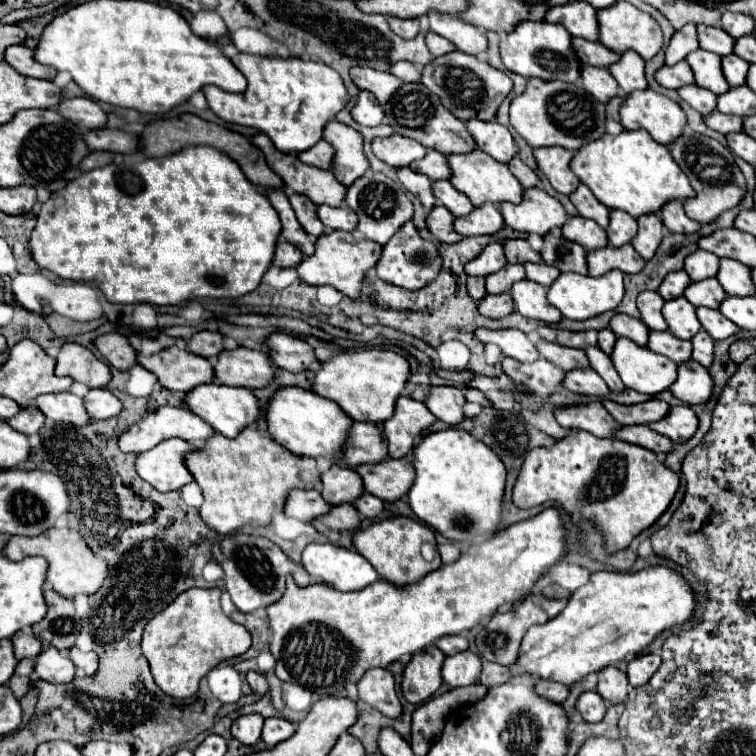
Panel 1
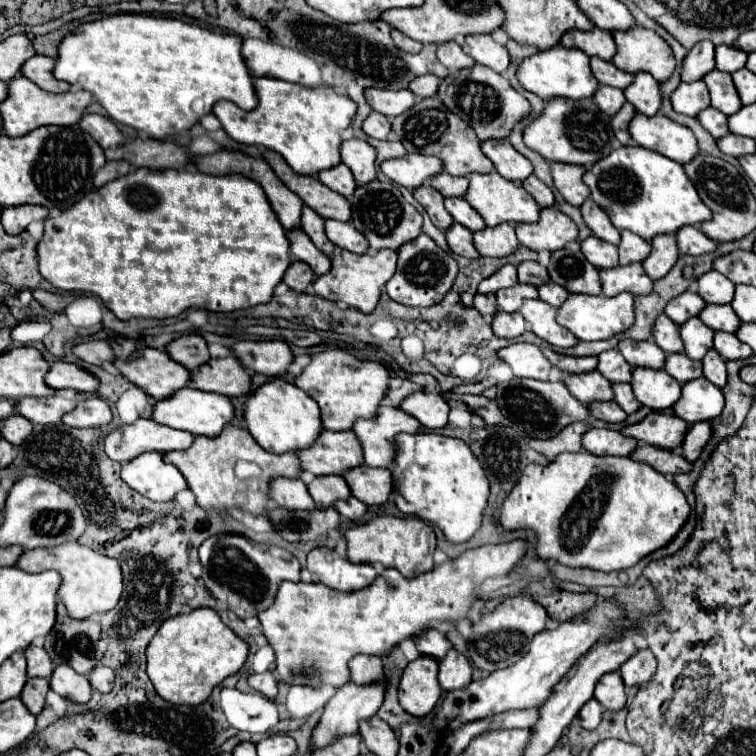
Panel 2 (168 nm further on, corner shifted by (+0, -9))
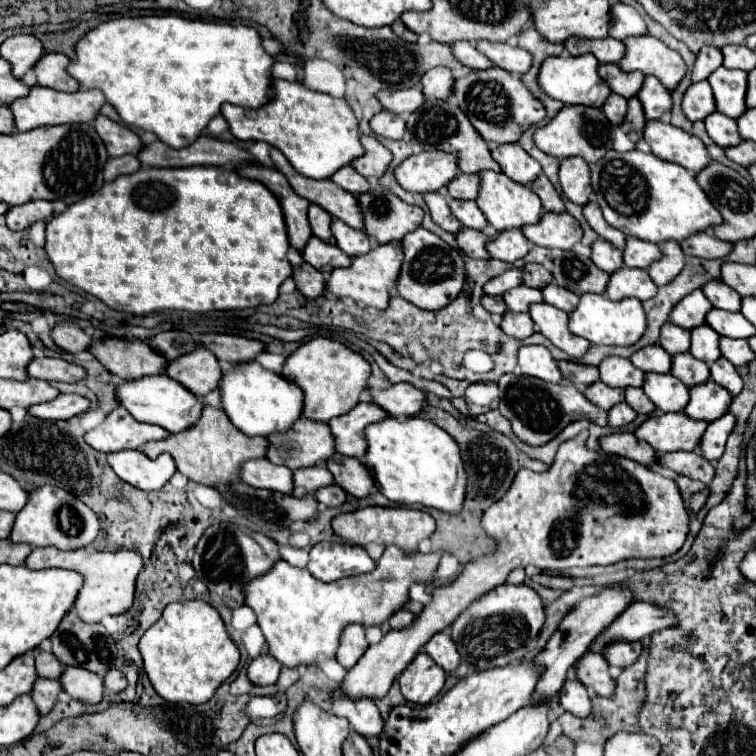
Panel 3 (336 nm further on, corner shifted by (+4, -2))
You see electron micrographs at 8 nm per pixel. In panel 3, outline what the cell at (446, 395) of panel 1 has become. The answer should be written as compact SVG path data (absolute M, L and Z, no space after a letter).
M410 382L392 384L386 390L372 388L370 394L372 394L372 402L382 406L390 416L396 416L396 418L416 416L418 410L422 410L426 404L424 392L412 386Z

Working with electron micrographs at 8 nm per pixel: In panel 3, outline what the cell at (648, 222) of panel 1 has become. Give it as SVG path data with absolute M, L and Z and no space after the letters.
M662 242L660 250L662 250L662 258L658 262L654 262L654 266L650 266L650 270L648 270L648 274L656 286L662 286L662 284L668 284L670 280L674 280L686 262L686 256L678 242Z

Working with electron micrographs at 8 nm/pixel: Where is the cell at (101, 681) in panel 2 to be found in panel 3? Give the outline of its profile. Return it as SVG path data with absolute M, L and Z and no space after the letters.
M110 668L104 676L104 686L108 690L114 690L114 692L120 692L126 688L126 678L122 676L122 672L118 672L116 668Z

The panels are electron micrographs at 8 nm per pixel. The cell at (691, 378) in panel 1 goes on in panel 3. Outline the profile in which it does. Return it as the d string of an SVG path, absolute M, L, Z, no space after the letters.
M708 378L702 386L690 388L690 402L686 404L684 412L694 420L712 422L728 412L730 400L730 392L718 386L712 378Z

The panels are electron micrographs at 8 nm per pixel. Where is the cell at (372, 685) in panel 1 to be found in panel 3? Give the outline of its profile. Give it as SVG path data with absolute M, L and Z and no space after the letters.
M350 624L342 632L336 660L348 670L358 662L358 658L366 652L366 648L368 648L368 640L366 640L364 628L358 624Z

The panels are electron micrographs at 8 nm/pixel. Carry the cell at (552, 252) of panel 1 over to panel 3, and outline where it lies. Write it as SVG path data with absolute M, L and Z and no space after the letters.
M570 250L554 258L552 276L558 286L568 288L580 296L584 292L602 294L606 290L610 274L600 270L588 256Z

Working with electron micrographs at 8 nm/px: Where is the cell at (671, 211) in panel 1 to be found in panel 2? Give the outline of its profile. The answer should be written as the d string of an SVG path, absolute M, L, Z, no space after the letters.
M696 227L682 229L682 233L676 233L676 241L678 241L680 253L692 255L692 257L704 255L704 253L714 253L718 249L718 241L712 241Z

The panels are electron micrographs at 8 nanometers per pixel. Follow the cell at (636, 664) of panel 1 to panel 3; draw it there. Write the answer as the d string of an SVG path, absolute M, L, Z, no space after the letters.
M614 642L604 654L610 666L626 668L638 660L638 654L642 654L642 642Z

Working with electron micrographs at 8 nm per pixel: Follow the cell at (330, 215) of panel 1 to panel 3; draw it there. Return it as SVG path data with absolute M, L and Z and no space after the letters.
M332 220L332 234L336 238L336 244L340 250L344 250L350 258L366 254L370 250L368 236L362 230L354 230L346 226L342 220Z

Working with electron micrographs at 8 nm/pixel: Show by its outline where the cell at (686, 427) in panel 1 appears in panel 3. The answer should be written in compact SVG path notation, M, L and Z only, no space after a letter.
M728 412L722 418L716 418L714 422L710 422L708 430L702 434L702 442L698 442L702 456L706 456L710 462L718 460L724 452L724 444L732 428L734 428L734 416Z

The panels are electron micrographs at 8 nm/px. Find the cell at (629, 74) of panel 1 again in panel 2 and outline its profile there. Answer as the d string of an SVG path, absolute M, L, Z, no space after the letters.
M636 73L634 85L630 85L630 89L624 89L624 95L626 95L626 101L630 101L638 109L638 113L646 117L656 115L662 107L660 83L648 73Z

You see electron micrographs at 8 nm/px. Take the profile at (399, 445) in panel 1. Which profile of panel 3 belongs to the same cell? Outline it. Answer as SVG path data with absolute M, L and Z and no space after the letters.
M360 402L348 414L330 420L328 424L336 438L336 452L354 458L366 456L366 426L386 418L386 412L380 406L374 406L374 402Z

